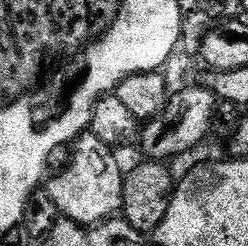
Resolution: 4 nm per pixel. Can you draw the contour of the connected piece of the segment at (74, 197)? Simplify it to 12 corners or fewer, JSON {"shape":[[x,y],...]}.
{"shape":[[85,132],[46,182],[60,217],[85,228],[121,213],[117,151]]}

